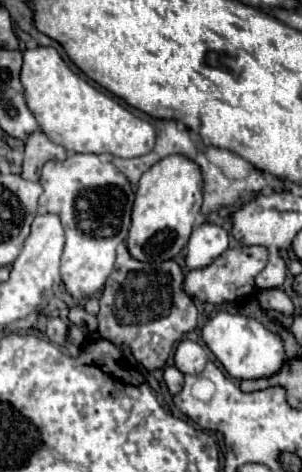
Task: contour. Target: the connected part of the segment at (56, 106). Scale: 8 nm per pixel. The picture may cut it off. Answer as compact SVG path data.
M37 46L25 50L21 84L25 86L29 110L35 114L39 128L51 138L51 142L61 144L71 152L113 154L119 158L137 158L153 150L153 126L131 114L115 98L79 78L69 66L65 66L55 48Z

